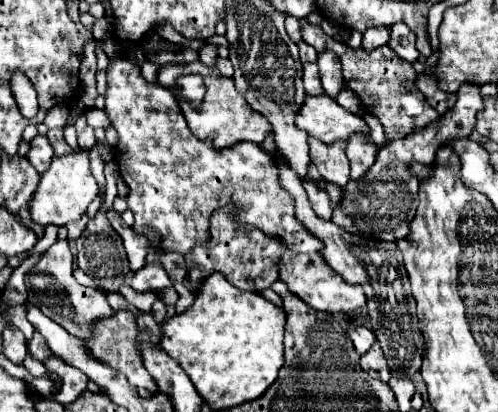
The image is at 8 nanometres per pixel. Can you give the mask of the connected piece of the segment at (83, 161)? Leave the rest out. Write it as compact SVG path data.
M77 151L65 157L53 157L51 167L47 173L41 177L39 187L31 199L31 219L33 223L47 227L63 227L71 221L79 221L79 217L85 213L87 205L95 199L97 195L97 181L89 171L89 153L87 151Z

